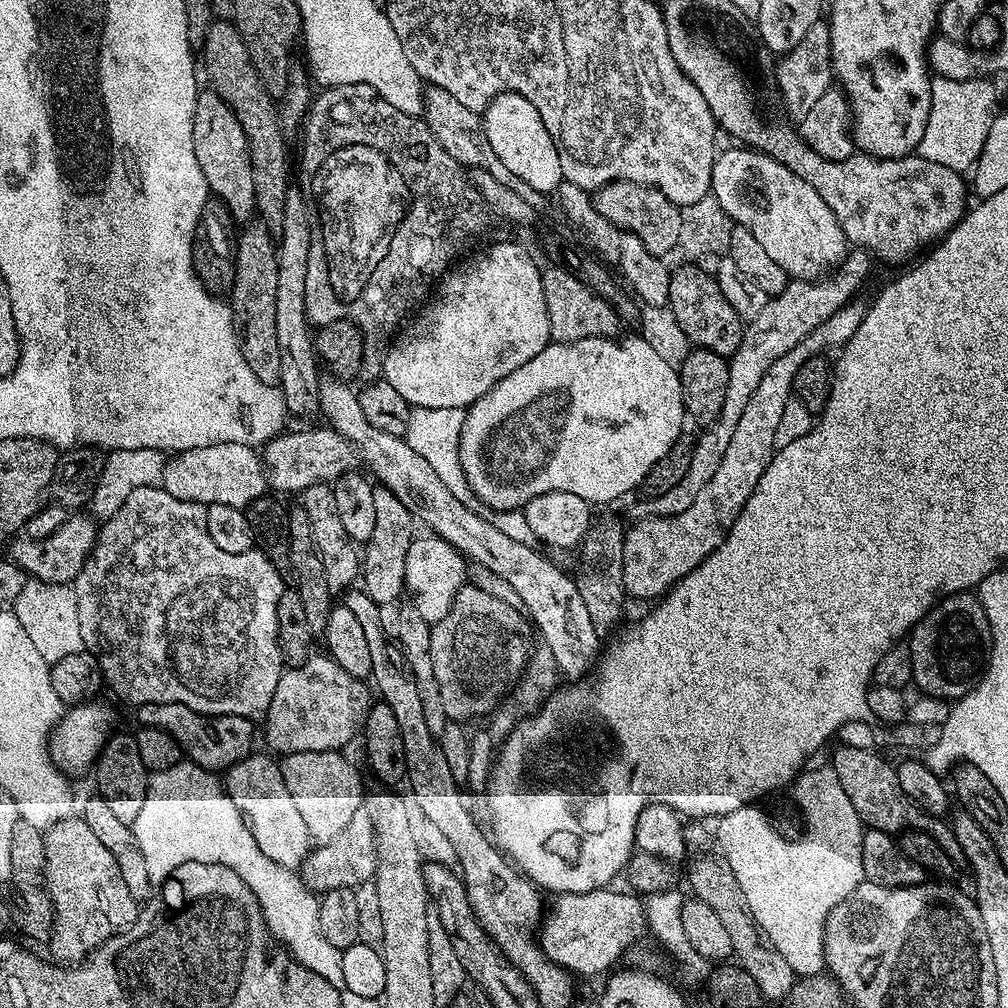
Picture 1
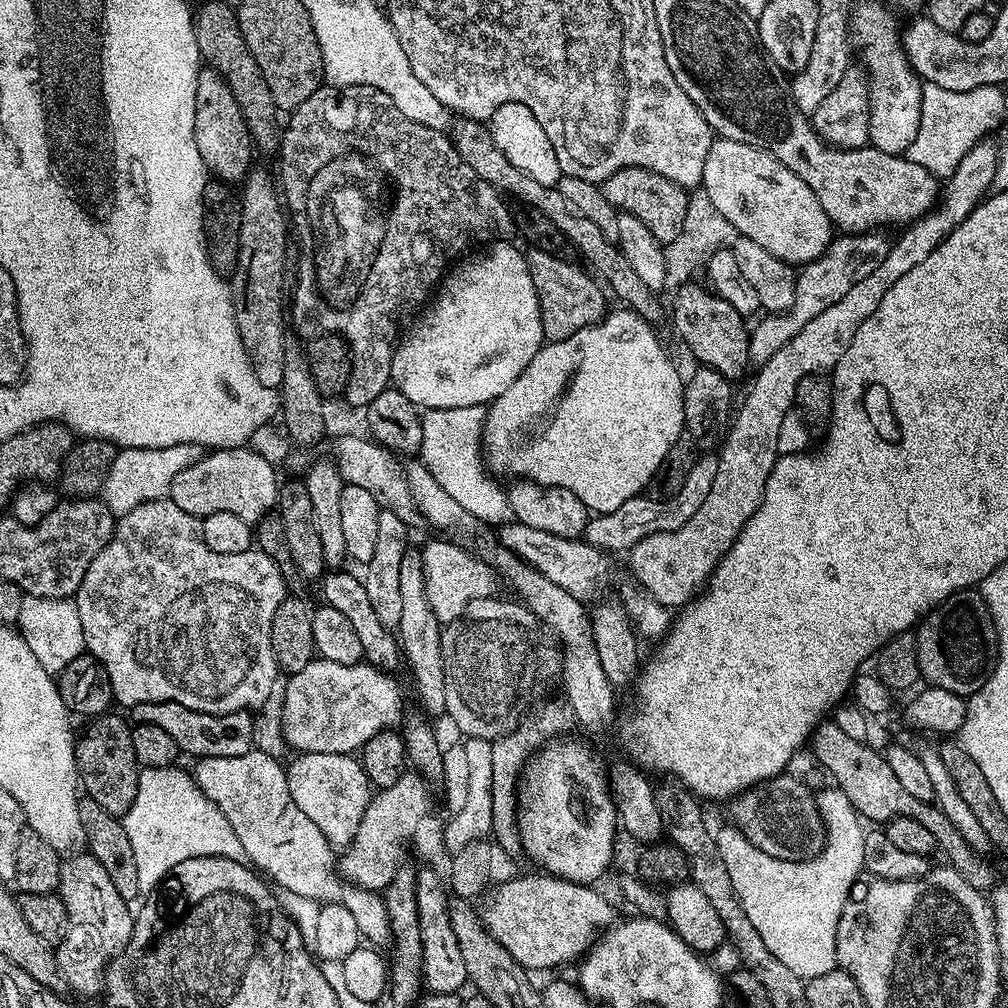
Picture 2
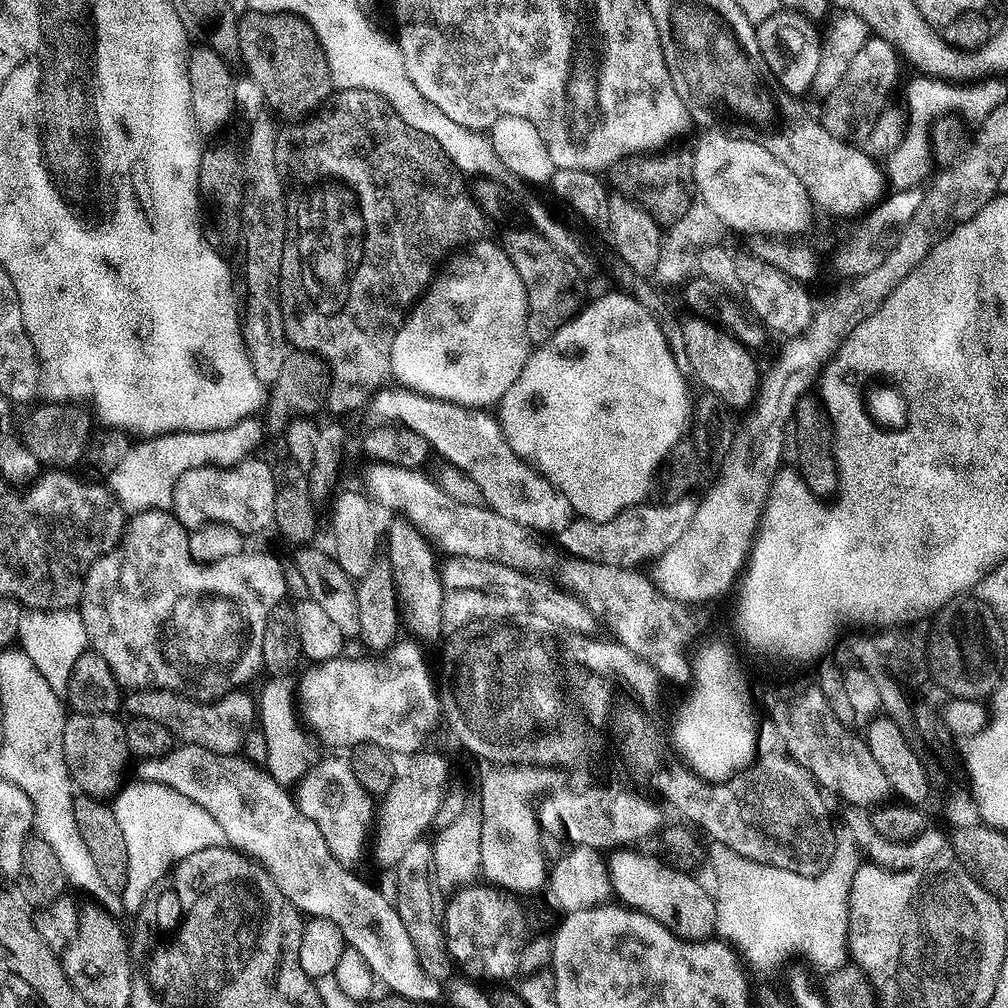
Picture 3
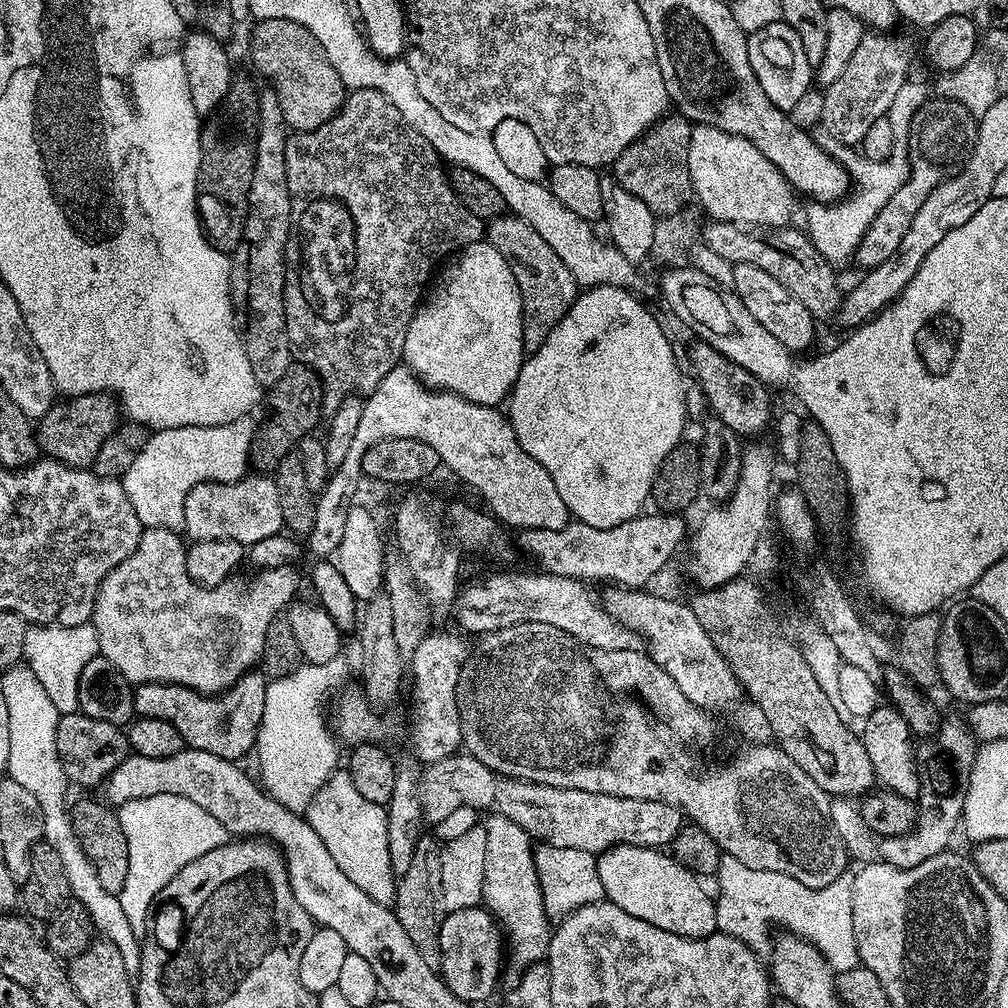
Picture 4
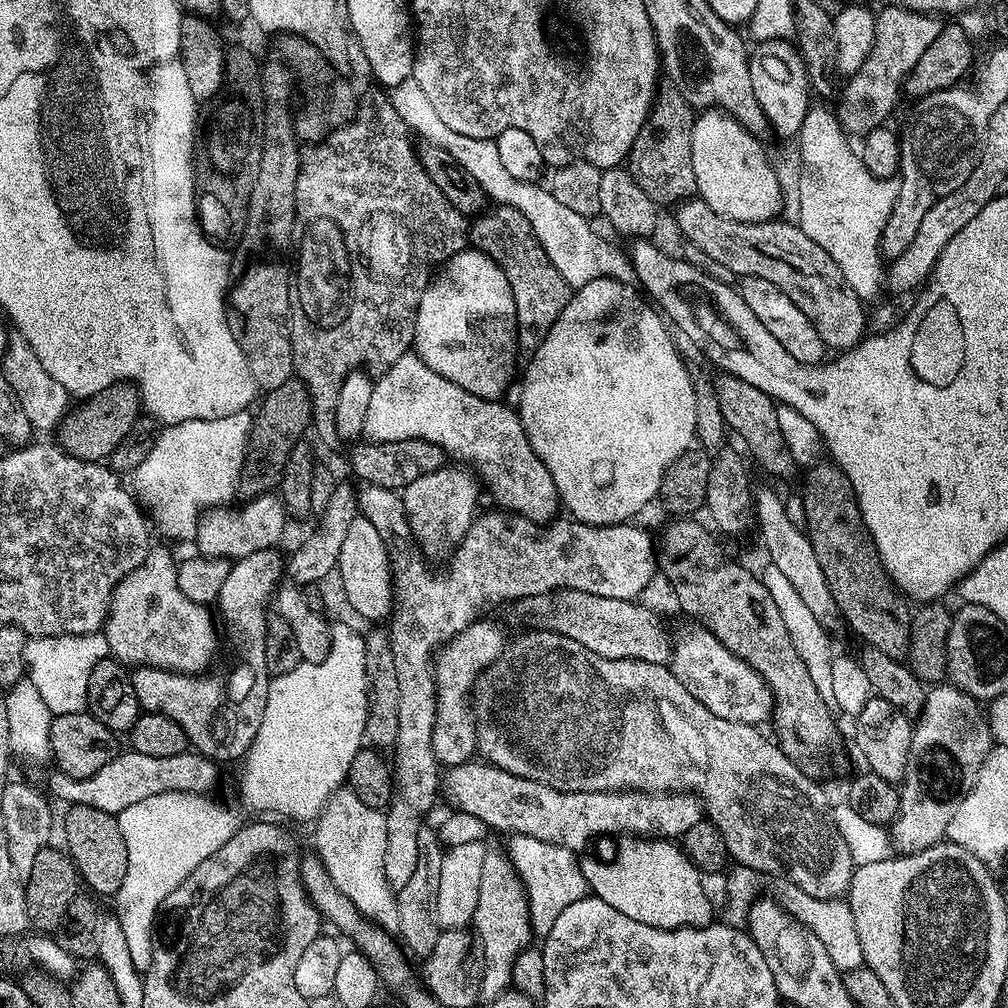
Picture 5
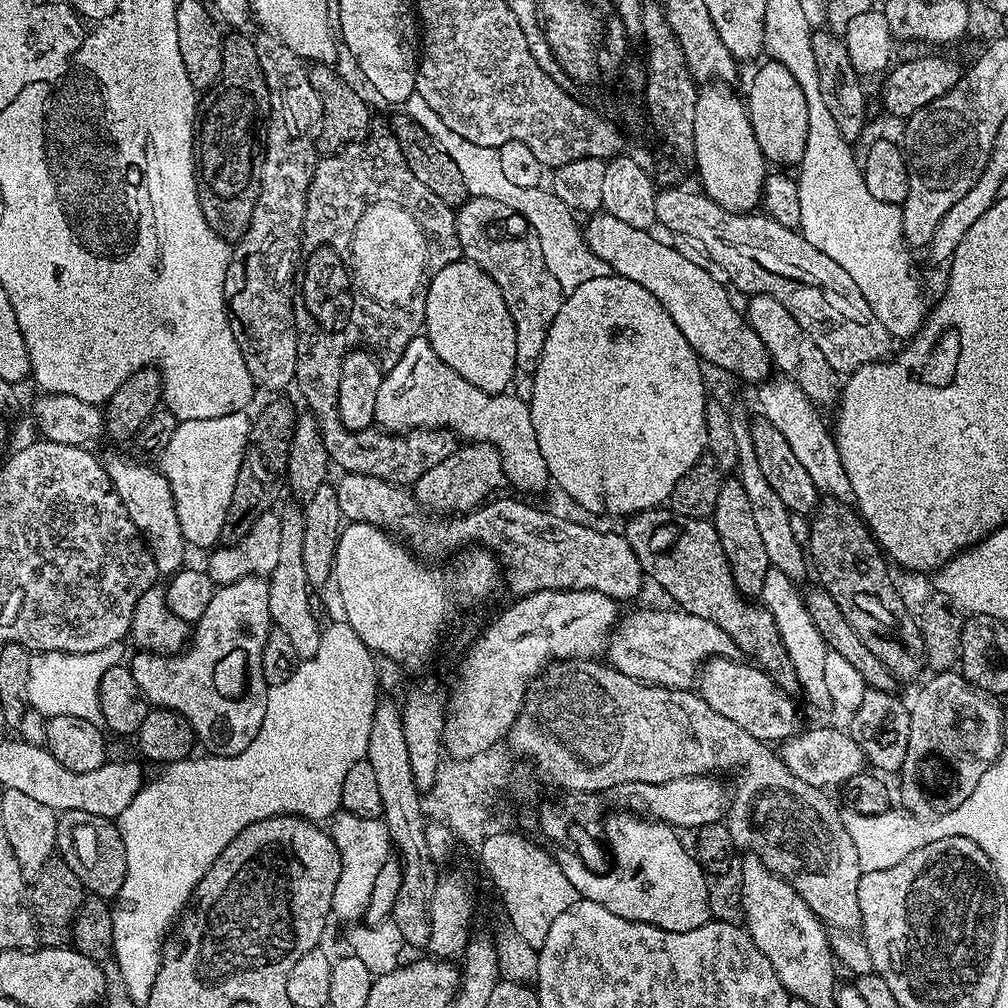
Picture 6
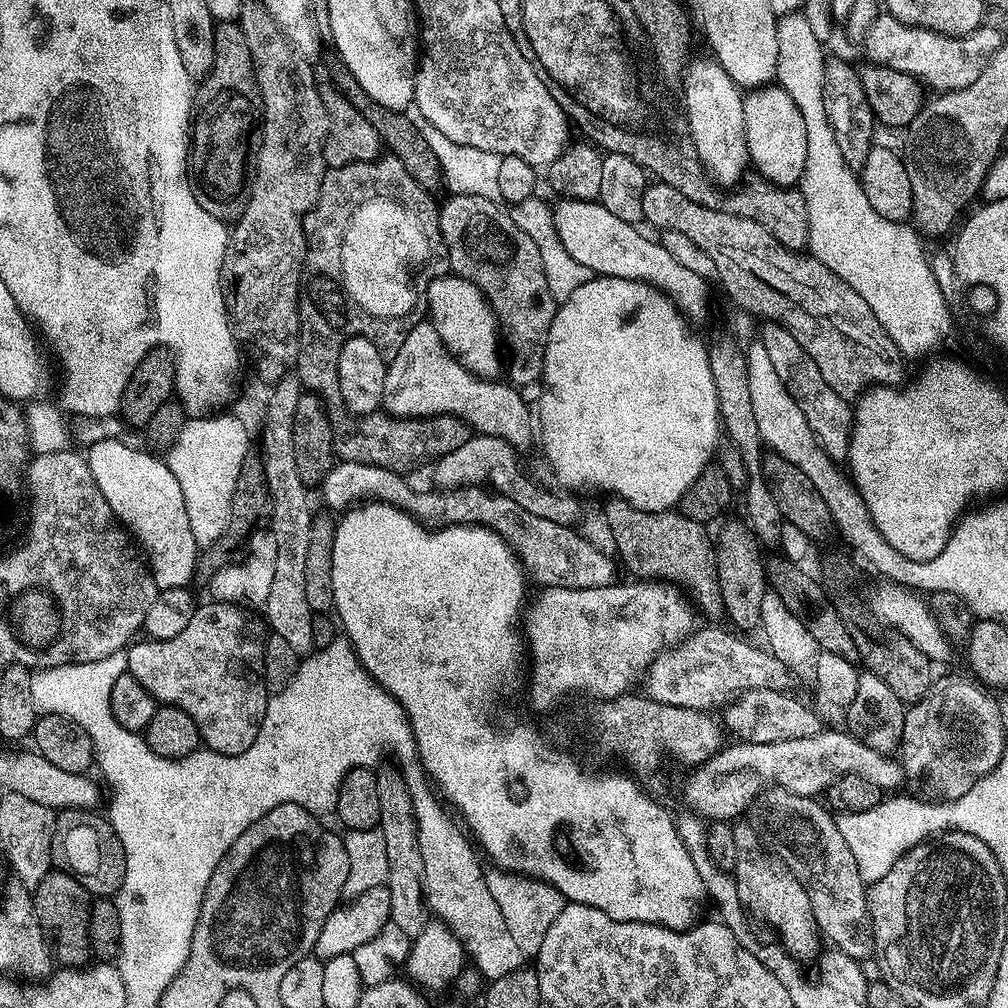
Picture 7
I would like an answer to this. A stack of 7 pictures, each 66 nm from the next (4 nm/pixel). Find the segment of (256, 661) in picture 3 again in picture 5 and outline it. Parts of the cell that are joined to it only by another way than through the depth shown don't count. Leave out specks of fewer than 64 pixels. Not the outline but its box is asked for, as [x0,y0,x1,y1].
[102,547,216,674]

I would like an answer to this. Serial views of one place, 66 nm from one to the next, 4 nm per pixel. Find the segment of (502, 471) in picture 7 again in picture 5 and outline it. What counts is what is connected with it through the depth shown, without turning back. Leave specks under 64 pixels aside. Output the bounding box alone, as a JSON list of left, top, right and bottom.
[402,466,482,561]

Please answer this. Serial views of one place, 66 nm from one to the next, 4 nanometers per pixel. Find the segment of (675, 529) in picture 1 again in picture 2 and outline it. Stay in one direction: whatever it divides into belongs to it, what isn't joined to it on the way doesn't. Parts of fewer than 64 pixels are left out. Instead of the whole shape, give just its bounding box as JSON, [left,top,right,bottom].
[626,138,1000,610]

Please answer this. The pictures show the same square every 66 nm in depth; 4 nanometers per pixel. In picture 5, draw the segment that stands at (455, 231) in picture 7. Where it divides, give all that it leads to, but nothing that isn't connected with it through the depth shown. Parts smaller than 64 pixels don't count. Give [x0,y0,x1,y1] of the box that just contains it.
[470,206,574,354]

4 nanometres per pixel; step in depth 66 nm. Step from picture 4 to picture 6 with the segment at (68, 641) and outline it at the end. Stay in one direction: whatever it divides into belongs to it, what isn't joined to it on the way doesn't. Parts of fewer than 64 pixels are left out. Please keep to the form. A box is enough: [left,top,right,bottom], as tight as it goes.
[28,644,125,724]

